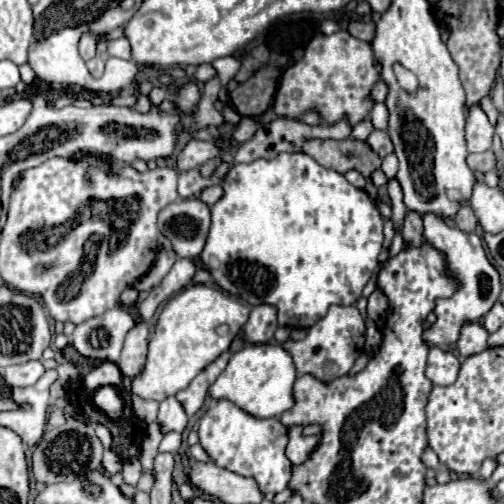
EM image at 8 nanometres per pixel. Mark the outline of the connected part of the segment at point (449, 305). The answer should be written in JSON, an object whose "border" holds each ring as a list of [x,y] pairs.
{"border":[[[424,214],[424,238],[428,238],[428,242],[432,246],[436,246],[438,250],[442,250],[446,254],[446,262],[448,268],[456,274],[460,288],[452,298],[446,300],[436,300],[436,322],[432,324],[430,330],[424,332],[424,340],[432,346],[440,346],[444,350],[452,350],[456,346],[456,340],[460,336],[460,328],[464,324],[464,320],[472,320],[472,322],[480,322],[480,318],[494,306],[494,302],[500,296],[500,276],[496,272],[496,268],[488,262],[486,252],[482,248],[482,240],[476,234],[468,234],[462,232],[458,228],[450,228],[446,226],[446,222],[436,216],[436,214]]]}

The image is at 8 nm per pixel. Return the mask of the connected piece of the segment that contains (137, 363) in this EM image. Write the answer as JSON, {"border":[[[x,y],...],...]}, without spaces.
{"border":[[[144,322],[136,324],[124,342],[124,350],[120,356],[120,370],[126,378],[136,378],[136,374],[140,374],[140,370],[144,368],[146,362],[146,352],[148,352],[148,326]]]}

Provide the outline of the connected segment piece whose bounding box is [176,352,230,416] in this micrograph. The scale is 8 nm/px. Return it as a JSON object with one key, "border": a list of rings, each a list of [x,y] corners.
{"border":[[[228,352],[220,354],[210,366],[206,366],[206,368],[190,382],[188,388],[184,388],[184,390],[180,390],[180,392],[176,394],[178,402],[184,406],[184,410],[186,410],[188,416],[194,416],[194,414],[202,408],[202,404],[204,404],[204,400],[206,400],[206,394],[208,394],[208,386],[212,386],[212,382],[216,382],[216,378],[222,374],[224,366],[228,364],[228,358],[230,358]]]}

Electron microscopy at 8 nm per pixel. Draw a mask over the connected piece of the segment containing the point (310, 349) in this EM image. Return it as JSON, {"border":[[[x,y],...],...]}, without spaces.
{"border":[[[330,306],[328,314],[308,330],[306,338],[298,342],[286,340],[282,346],[292,354],[298,374],[310,374],[318,380],[332,382],[348,374],[354,360],[364,350],[364,338],[366,338],[366,322],[356,306]]]}

